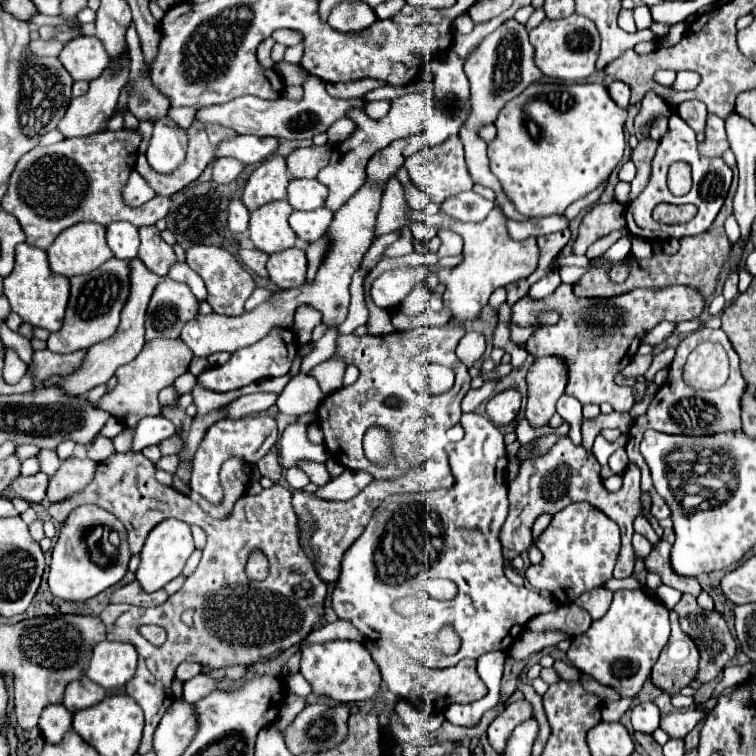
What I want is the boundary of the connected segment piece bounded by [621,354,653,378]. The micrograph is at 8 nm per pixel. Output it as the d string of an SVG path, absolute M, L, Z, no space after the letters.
M653 354L635 356L635 360L631 360L621 374L623 374L623 376L631 376L631 378L639 378L639 376L643 376L643 372L651 366L651 360L653 360Z

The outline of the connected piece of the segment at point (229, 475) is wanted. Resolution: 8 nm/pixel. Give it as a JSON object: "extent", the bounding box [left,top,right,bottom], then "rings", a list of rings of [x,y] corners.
{"extent":[197,458,251,520],"rings":[[[229,458],[223,466],[221,466],[221,486],[225,490],[225,500],[223,504],[219,506],[211,506],[209,502],[203,502],[203,498],[197,502],[199,506],[205,506],[205,512],[211,516],[211,518],[217,518],[217,520],[225,520],[235,502],[245,494],[247,486],[251,484],[251,478],[245,474],[245,466],[247,462],[243,458]]]}

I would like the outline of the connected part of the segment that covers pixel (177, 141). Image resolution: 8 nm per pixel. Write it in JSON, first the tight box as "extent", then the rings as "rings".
{"extent":[147,118,187,174],"rings":[[[159,118],[155,122],[149,146],[147,146],[147,160],[153,170],[169,174],[173,172],[185,158],[187,152],[187,134],[183,128],[177,126],[171,118]]]}

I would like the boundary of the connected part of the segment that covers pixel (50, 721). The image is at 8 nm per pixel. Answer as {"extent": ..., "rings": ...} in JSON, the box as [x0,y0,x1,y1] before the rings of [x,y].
{"extent":[39,704,73,744],"rings":[[[51,704],[43,710],[39,718],[39,728],[47,742],[57,744],[71,730],[71,720],[73,714],[69,710],[65,710],[61,704]]]}

